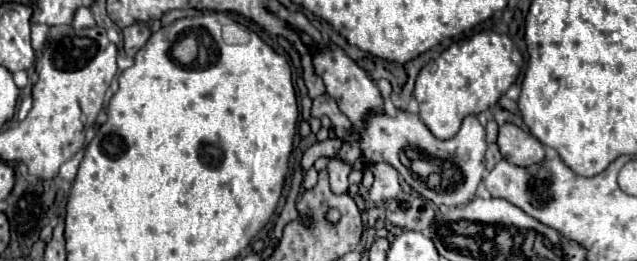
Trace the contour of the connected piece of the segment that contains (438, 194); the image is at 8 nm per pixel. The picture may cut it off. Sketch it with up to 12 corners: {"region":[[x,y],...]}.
{"region":[[369,115],[363,157],[435,205],[467,205],[487,174],[475,115],[437,139],[419,115]]}

